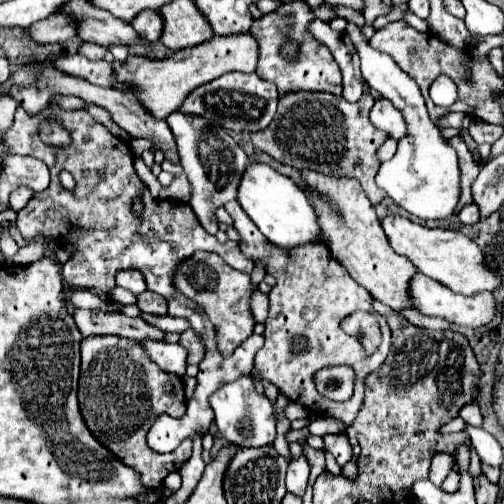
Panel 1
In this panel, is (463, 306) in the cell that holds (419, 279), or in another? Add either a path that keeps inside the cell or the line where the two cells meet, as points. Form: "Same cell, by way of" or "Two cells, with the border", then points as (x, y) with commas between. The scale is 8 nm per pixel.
Same cell, by way of (437, 296)

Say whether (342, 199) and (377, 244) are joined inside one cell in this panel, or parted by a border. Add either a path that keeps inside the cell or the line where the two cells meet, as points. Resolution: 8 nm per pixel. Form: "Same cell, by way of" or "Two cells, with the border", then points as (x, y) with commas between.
Same cell, by way of (374, 243)

